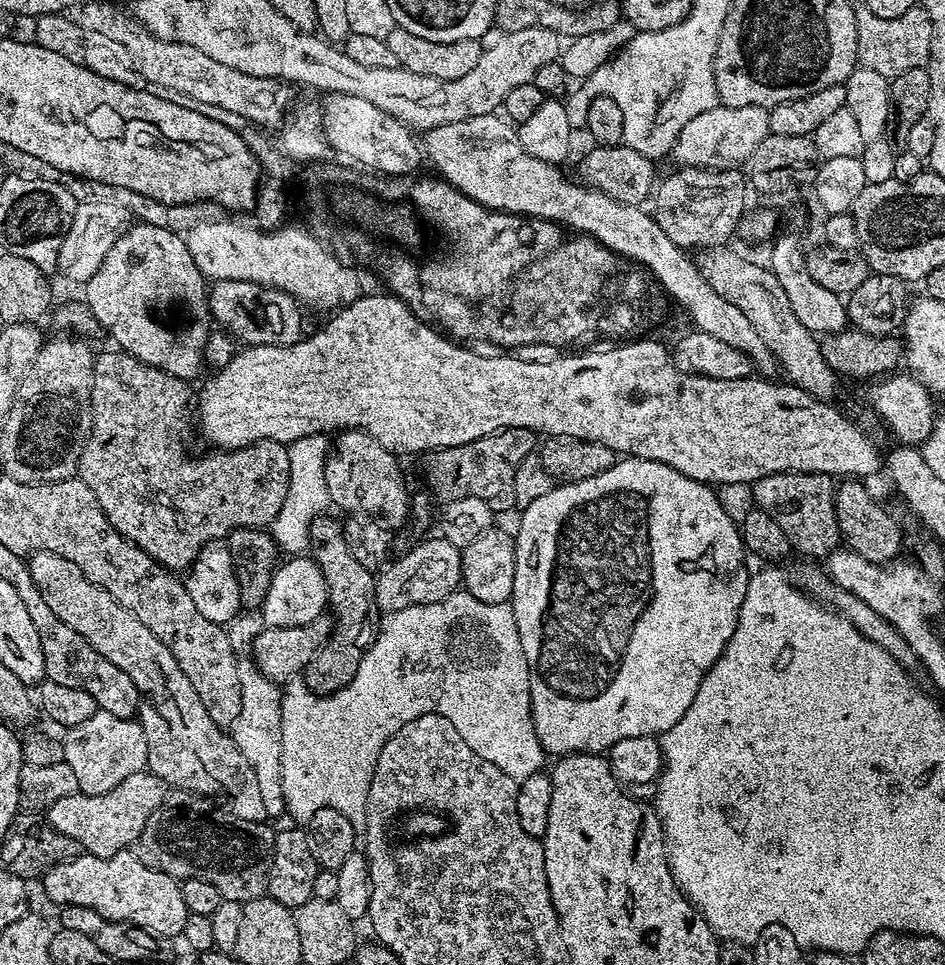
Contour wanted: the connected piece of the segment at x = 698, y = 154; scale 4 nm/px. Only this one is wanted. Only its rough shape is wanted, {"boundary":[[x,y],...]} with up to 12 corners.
{"boundary":[[762,106],[690,118],[670,156],[686,168],[736,168],[768,131]]}

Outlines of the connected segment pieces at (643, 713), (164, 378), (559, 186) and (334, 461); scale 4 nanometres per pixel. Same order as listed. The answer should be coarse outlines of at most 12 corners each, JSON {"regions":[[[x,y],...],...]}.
{"regions":[[[620,458],[514,528],[549,757],[659,737],[738,626],[715,487]],[[129,352],[92,362],[76,467],[165,570],[267,529],[288,445],[191,460],[194,388]],[[500,114],[422,152],[476,203],[556,221],[647,268],[695,327],[774,354],[643,207],[522,150]],[[344,430],[324,463],[333,505],[397,526],[410,516],[401,461]]]}

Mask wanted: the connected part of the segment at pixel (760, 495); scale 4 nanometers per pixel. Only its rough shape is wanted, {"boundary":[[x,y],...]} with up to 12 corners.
{"boundary":[[779,472],[751,503],[793,549],[820,558],[842,544],[833,477]]}

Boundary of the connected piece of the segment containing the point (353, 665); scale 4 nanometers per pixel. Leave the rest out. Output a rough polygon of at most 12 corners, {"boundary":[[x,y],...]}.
{"boundary":[[314,518],[310,555],[326,578],[334,623],[304,667],[317,696],[358,674],[382,613],[373,569],[341,521]]}

